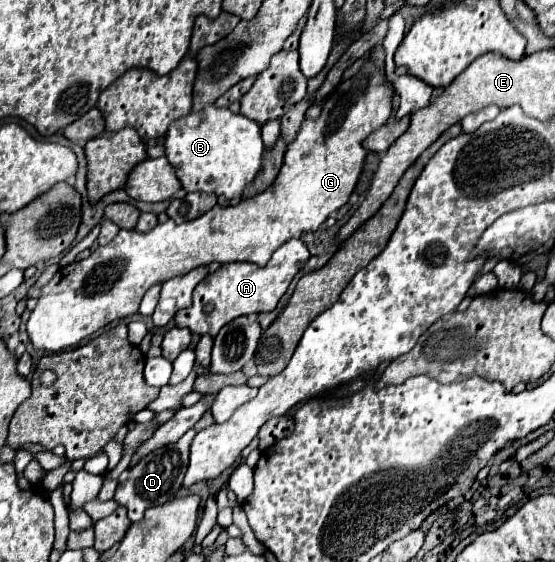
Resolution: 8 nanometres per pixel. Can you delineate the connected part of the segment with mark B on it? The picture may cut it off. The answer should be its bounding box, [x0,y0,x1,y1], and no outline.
[164,106,264,200]

